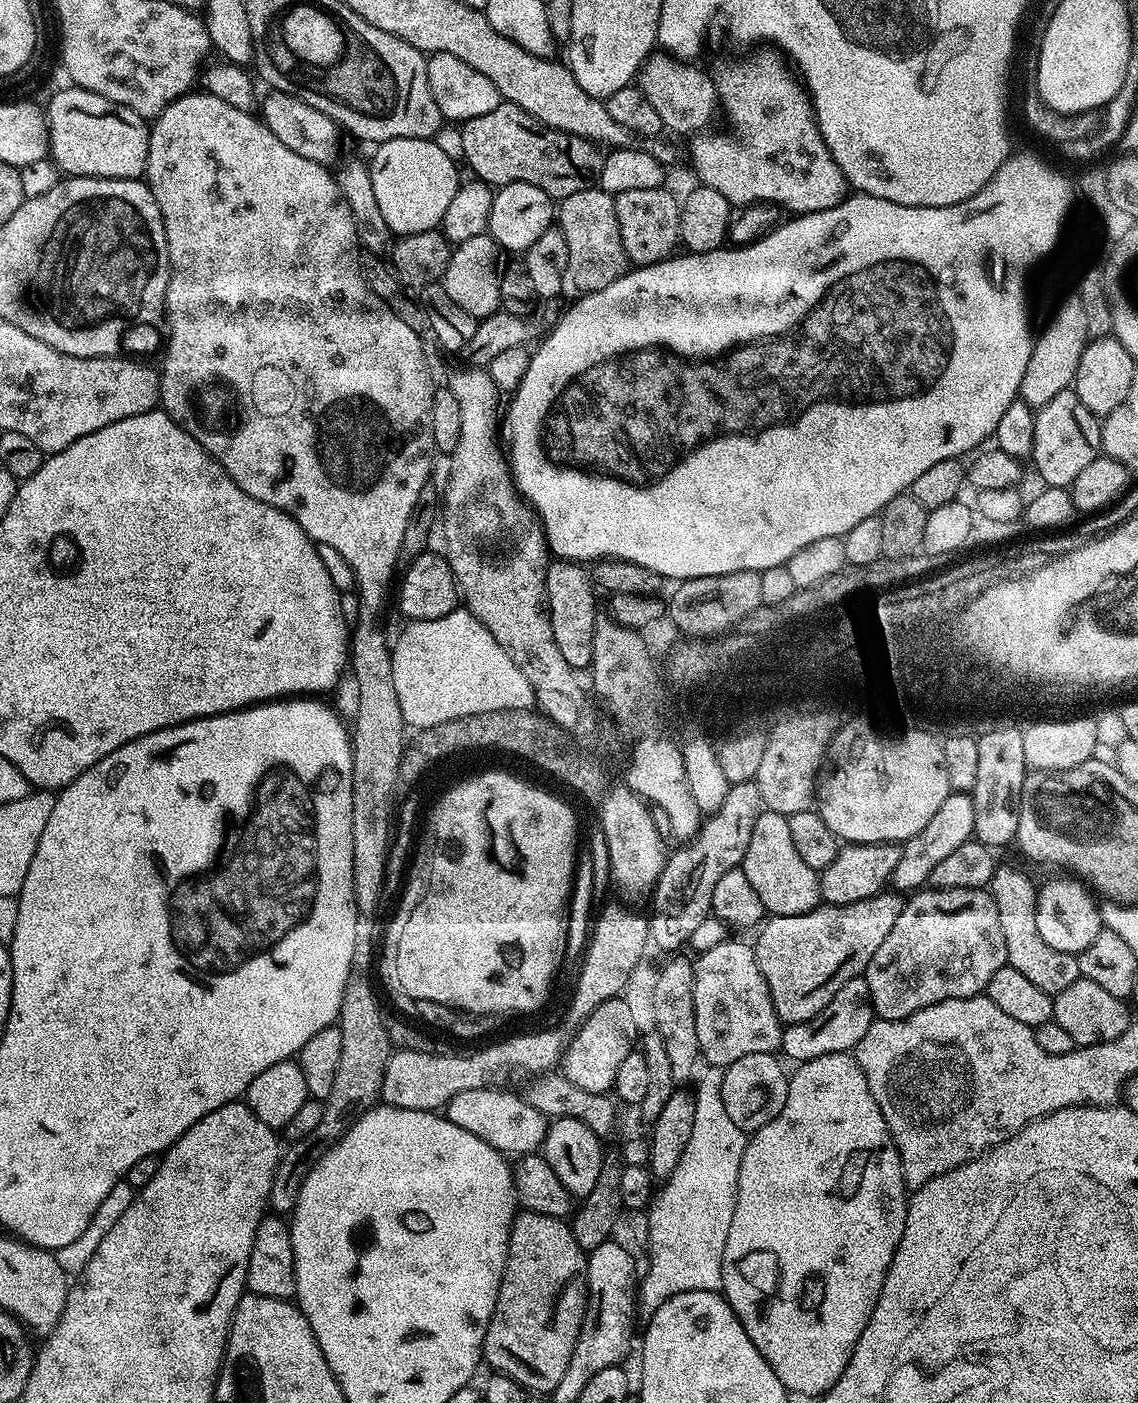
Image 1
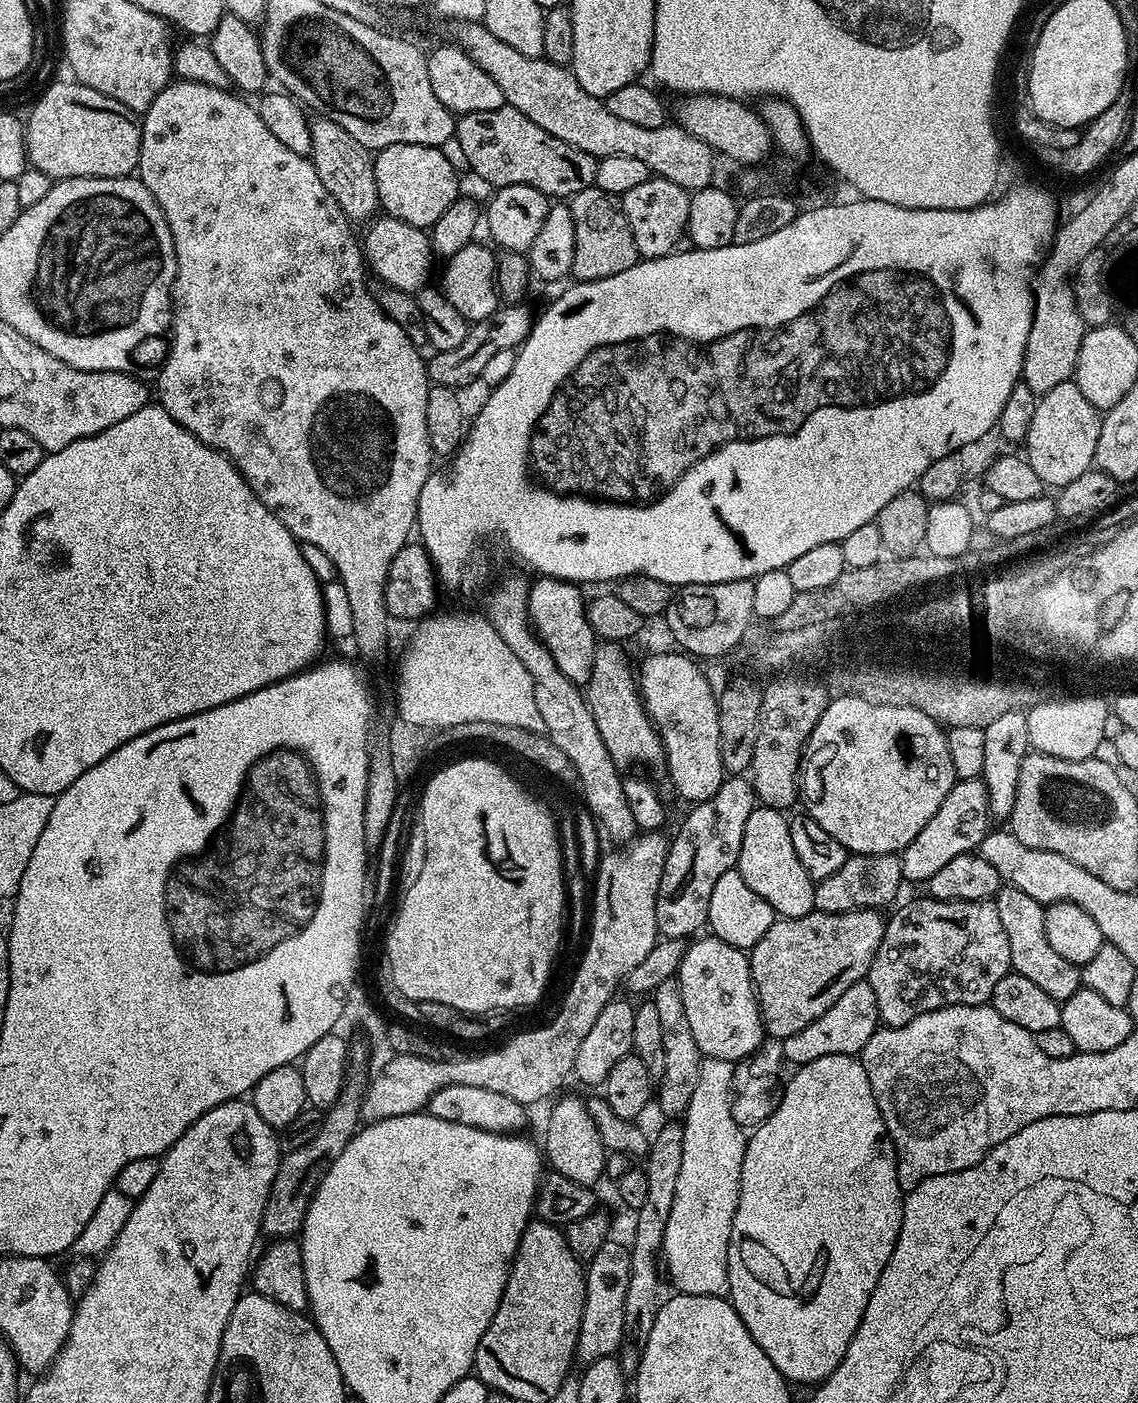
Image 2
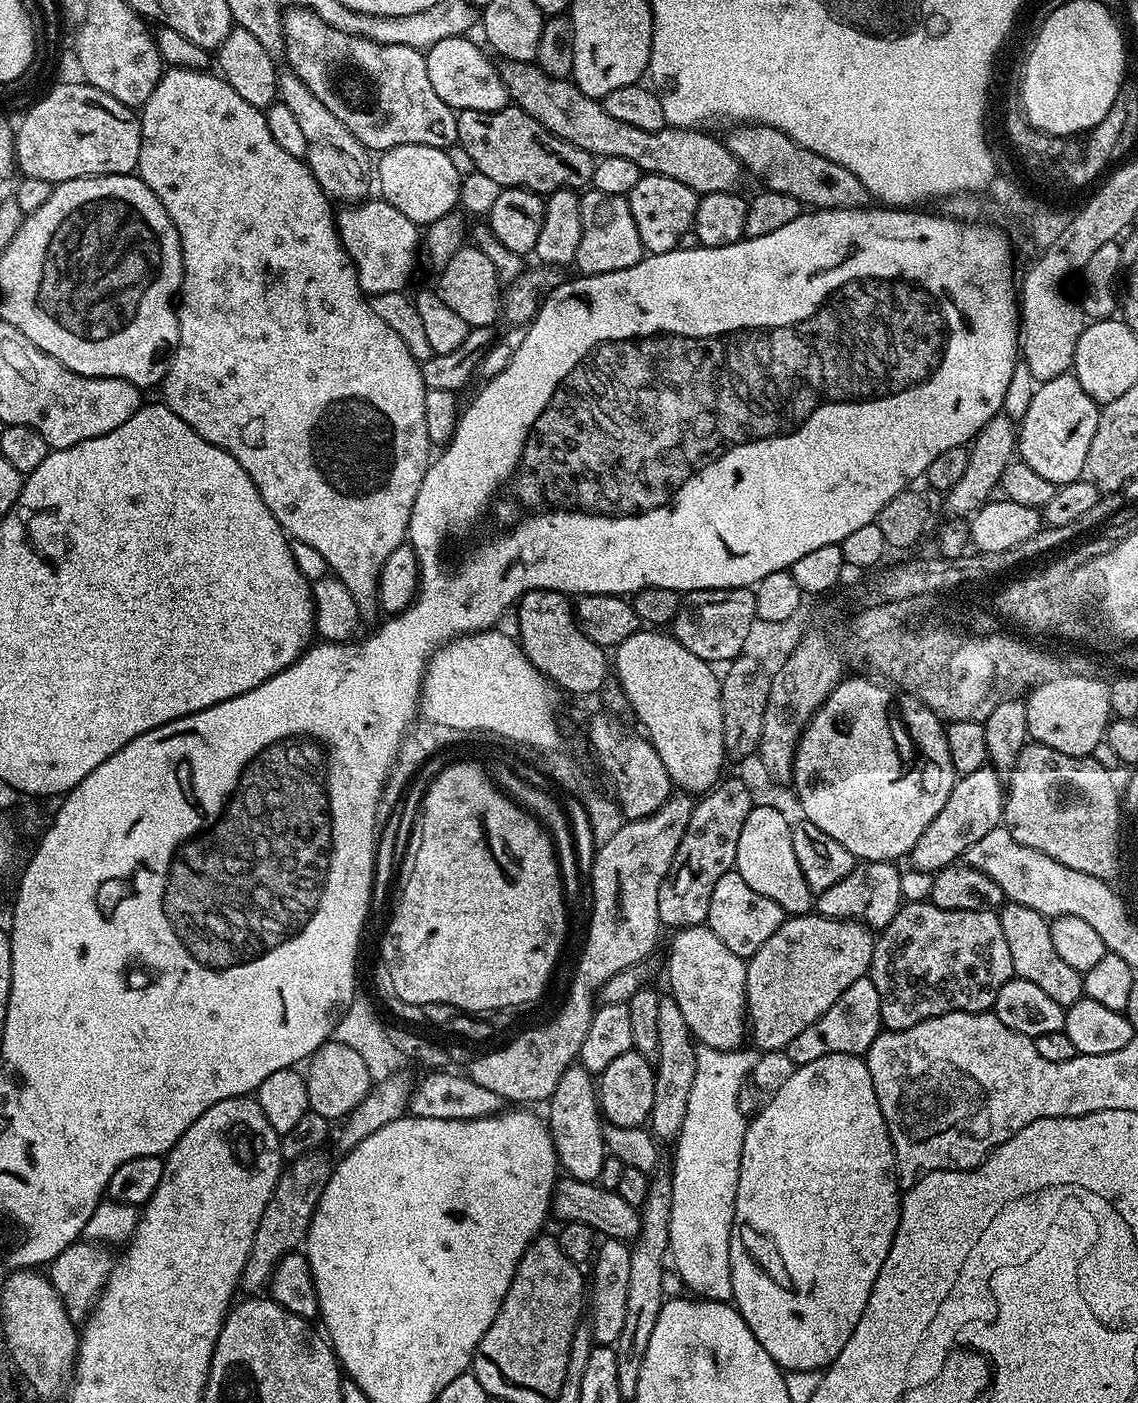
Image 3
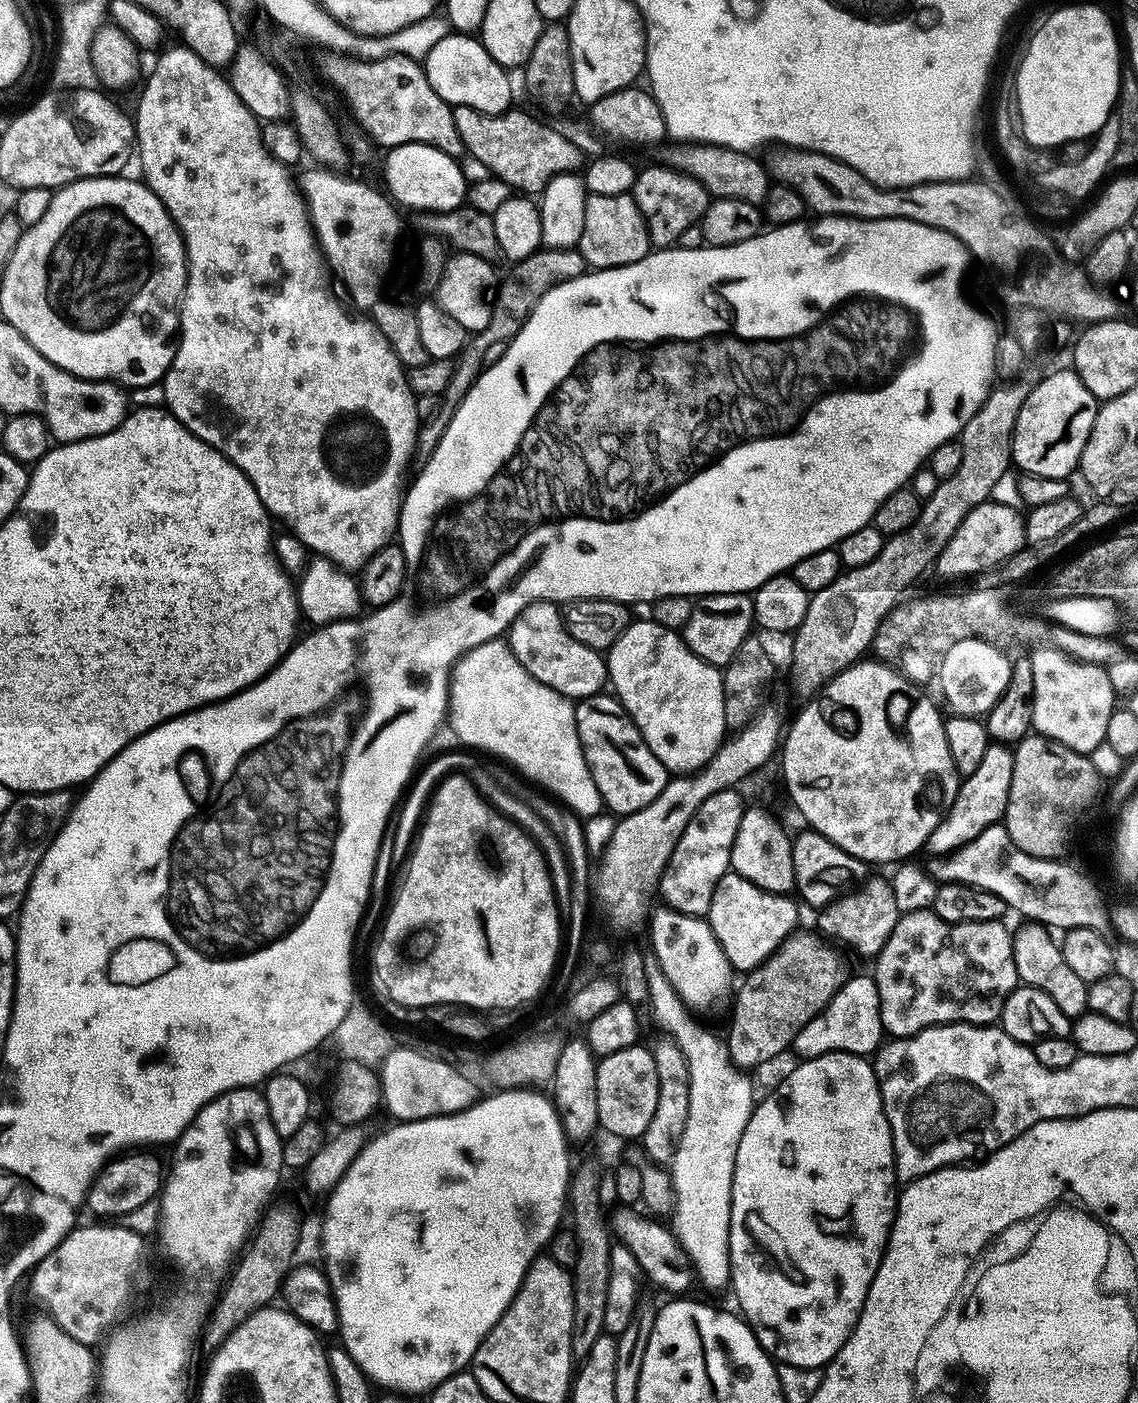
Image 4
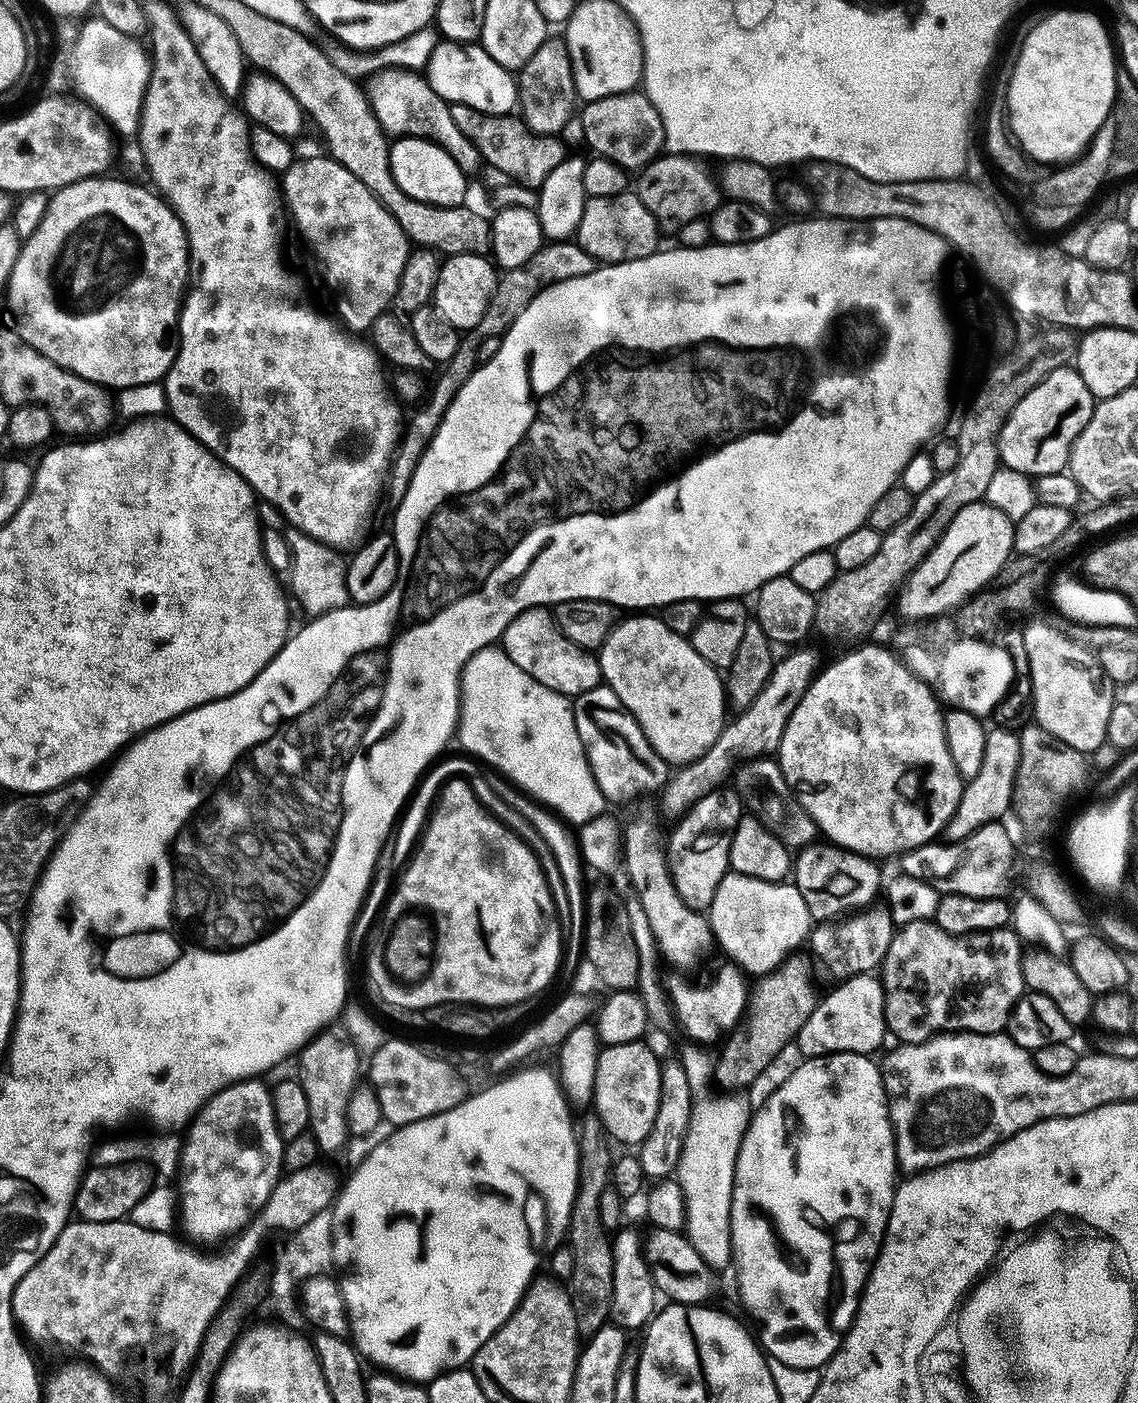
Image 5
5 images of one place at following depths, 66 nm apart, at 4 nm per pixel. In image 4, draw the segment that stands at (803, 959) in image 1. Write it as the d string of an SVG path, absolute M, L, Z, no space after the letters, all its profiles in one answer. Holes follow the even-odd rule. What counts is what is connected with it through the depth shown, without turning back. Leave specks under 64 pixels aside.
M793 932L757 968L747 973L741 984L739 981L726 1035L728 1053L737 1068L754 1070L760 1063L791 1049L798 1030L814 1019L848 980L850 969L840 957L836 949L839 947L812 932Z

